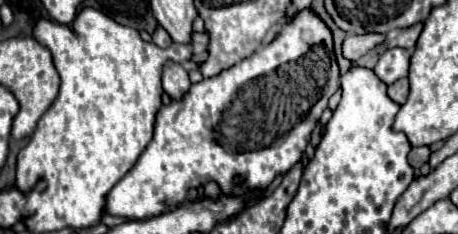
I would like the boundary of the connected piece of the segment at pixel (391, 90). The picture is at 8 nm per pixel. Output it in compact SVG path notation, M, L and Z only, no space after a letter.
M400 79L396 83L392 83L388 87L388 95L392 101L396 101L398 105L404 105L406 99L408 99L408 93L410 93L410 85L408 85L408 79Z

